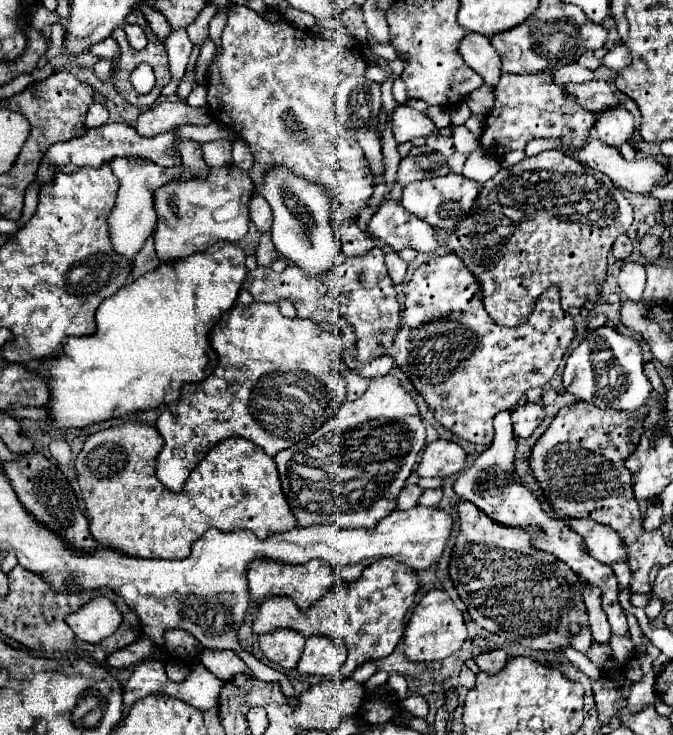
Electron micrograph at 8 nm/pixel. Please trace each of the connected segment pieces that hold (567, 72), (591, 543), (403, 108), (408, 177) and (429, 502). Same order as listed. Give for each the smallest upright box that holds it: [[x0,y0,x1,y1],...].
[[554,62,594,84],[570,519,628,564],[394,104,436,142],[396,152,448,186],[420,490,442,506]]

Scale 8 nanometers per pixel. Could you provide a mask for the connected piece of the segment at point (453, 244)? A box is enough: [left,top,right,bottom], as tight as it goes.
[446,150,632,326]

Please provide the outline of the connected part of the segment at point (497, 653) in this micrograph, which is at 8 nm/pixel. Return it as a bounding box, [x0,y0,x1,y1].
[474,648,508,674]

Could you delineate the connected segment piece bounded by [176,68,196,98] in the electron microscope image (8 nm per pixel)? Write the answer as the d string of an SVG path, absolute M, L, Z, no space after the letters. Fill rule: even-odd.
M196 68L188 70L188 72L186 72L186 78L180 82L180 86L178 86L178 90L176 90L176 94L178 94L180 98L186 98L186 96L192 92L194 82L196 82L196 78L194 78L194 70L196 70Z

